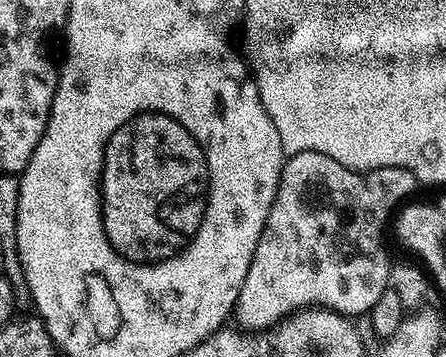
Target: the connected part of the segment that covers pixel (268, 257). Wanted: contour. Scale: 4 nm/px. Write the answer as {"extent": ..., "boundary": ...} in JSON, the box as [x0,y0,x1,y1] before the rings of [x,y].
{"extent":[235,153,418,332],"boundary":[[[291,153],[284,161],[274,206],[270,206],[262,238],[258,238],[250,270],[246,270],[246,282],[242,282],[242,290],[236,299],[235,323],[241,329],[262,332],[300,308],[330,308],[349,318],[363,317],[371,312],[374,302],[378,302],[390,286],[390,259],[384,249],[384,223],[387,220],[389,223],[394,209],[407,201],[415,188],[418,188],[416,175],[405,168],[349,172],[342,162],[326,158],[326,154]]]}

